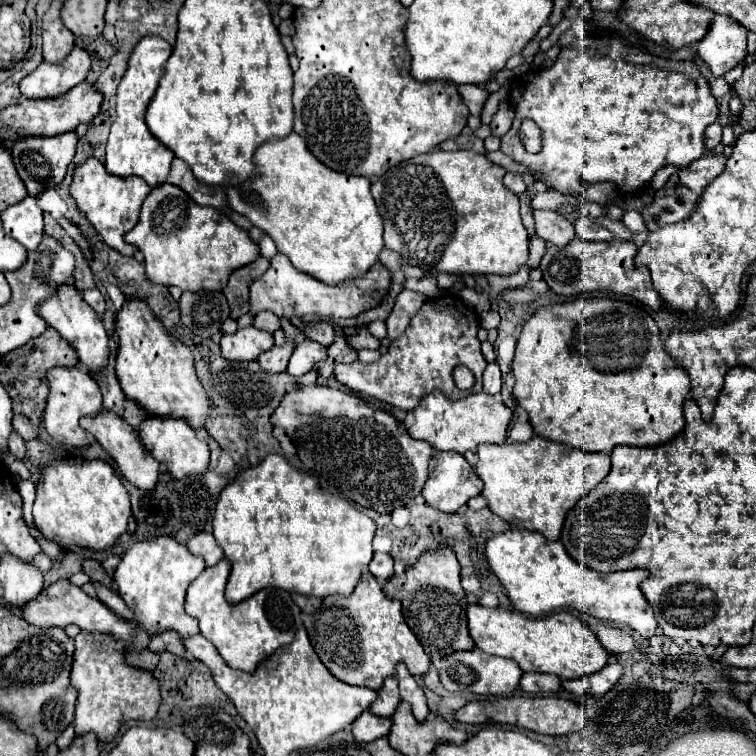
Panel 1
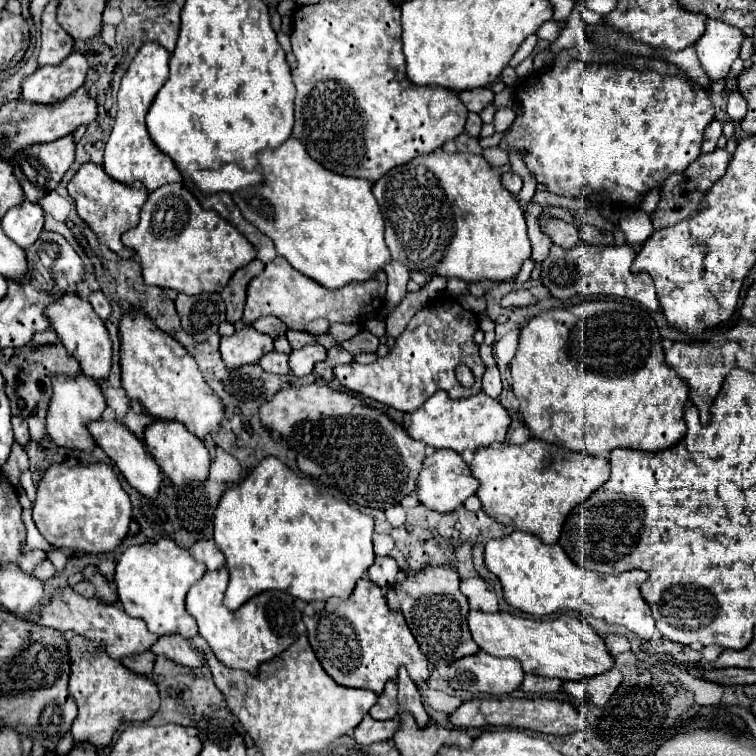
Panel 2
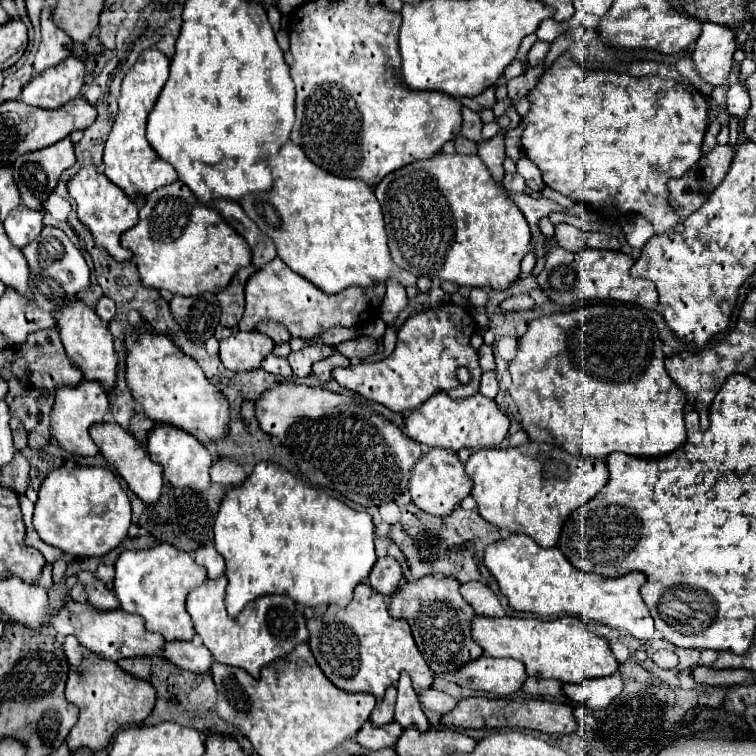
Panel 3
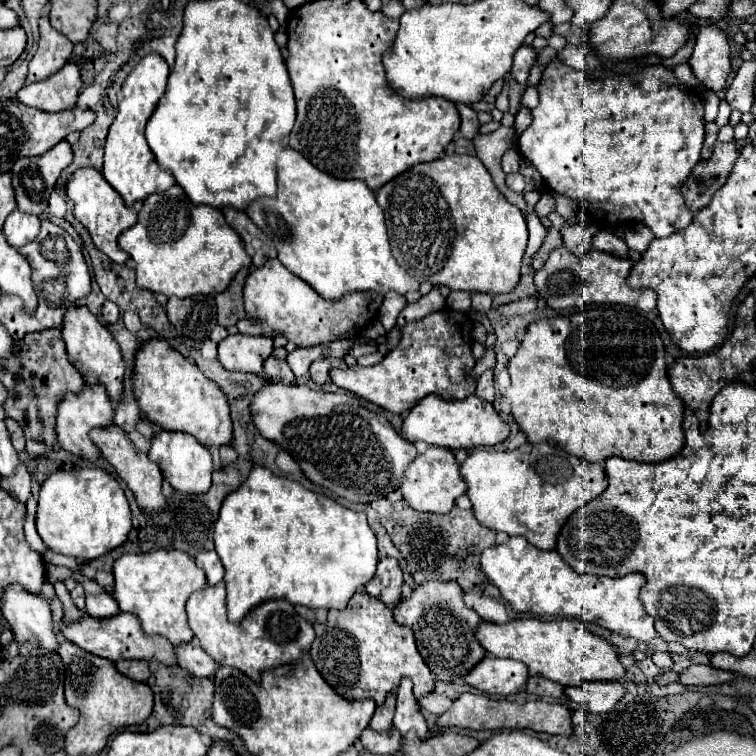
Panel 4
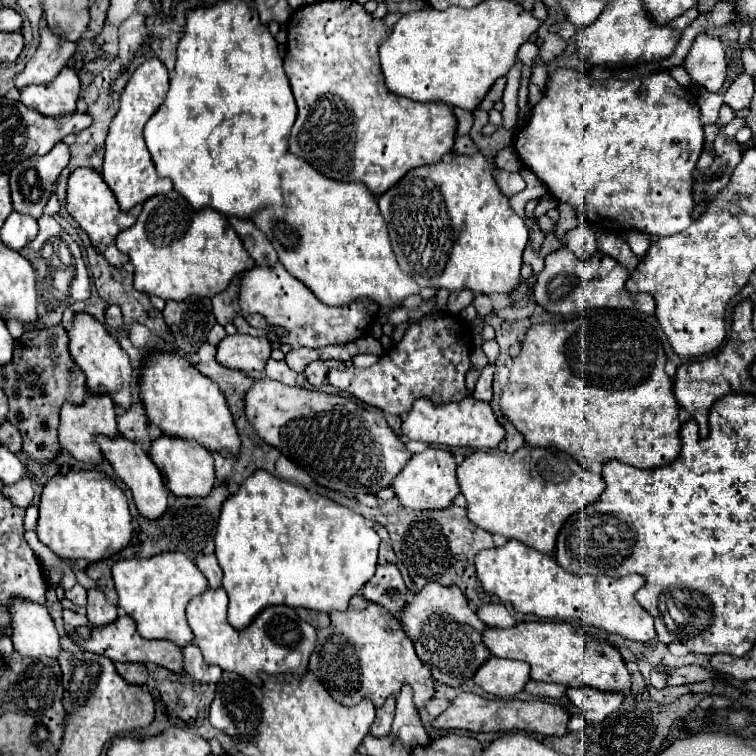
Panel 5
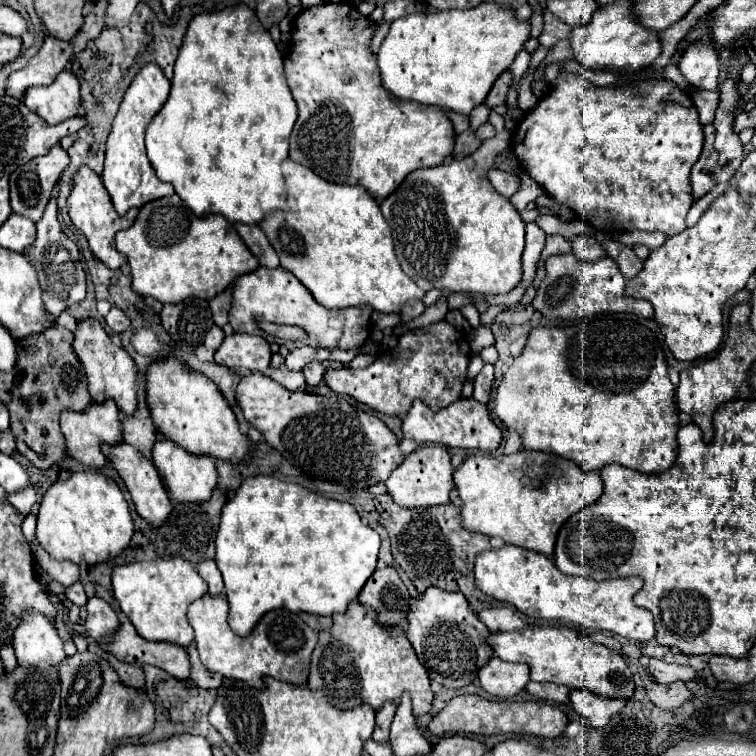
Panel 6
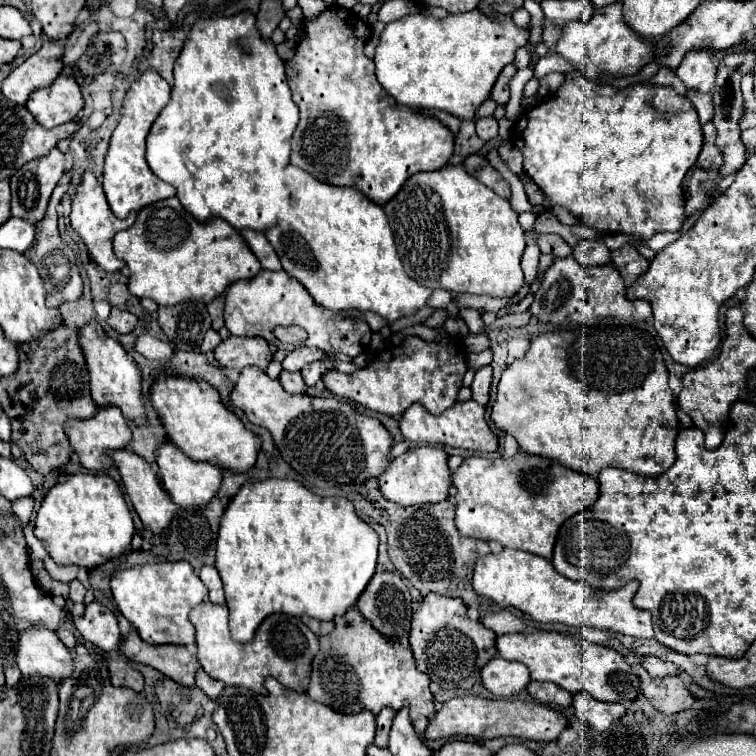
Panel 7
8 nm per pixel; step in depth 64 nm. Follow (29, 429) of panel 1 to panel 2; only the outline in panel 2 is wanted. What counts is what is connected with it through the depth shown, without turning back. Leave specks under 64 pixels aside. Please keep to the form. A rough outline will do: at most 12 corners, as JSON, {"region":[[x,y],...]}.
{"region":[[12,418],[14,438],[18,444],[30,442],[28,424],[20,420]]}

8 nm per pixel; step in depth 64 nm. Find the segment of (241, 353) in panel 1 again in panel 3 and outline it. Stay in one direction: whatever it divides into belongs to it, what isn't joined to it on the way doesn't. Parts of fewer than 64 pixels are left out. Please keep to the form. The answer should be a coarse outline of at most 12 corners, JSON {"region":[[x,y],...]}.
{"region":[[260,332],[220,340],[228,370],[260,368],[274,342]]}

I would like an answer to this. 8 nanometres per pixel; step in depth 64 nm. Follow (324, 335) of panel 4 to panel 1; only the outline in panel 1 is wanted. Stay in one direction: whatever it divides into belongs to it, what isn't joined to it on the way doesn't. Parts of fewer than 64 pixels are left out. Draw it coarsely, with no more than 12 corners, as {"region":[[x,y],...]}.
{"region":[[284,254],[250,286],[250,312],[298,322],[354,318],[382,302],[390,272],[328,286]]}

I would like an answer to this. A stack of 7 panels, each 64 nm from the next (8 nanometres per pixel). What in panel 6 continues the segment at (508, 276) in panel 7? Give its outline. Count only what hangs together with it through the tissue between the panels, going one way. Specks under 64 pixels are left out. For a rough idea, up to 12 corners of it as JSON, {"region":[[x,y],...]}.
{"region":[[498,134],[380,202],[422,290],[508,294],[524,222],[486,172]]}

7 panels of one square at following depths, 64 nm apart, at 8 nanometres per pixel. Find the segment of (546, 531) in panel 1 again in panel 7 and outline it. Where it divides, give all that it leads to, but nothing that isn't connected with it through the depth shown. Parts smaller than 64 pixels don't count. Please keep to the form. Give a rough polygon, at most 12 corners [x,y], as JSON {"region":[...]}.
{"region":[[526,454],[452,474],[456,528],[552,560],[596,476]]}

